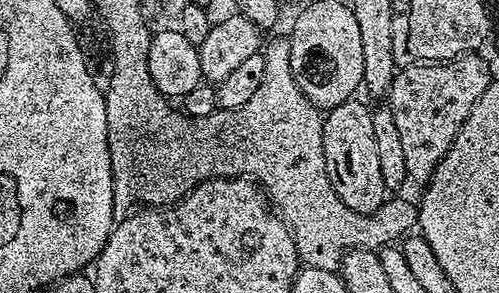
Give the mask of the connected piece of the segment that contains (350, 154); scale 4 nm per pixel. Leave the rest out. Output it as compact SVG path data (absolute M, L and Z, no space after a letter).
M352 99L330 110L323 117L323 150L329 183L333 183L333 191L337 191L341 203L345 203L345 207L355 213L378 214L384 201L388 200L389 190L385 187L385 179L381 179L372 110L367 110L359 99Z

